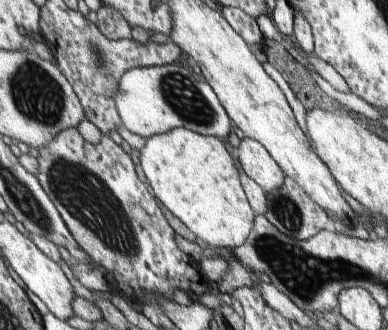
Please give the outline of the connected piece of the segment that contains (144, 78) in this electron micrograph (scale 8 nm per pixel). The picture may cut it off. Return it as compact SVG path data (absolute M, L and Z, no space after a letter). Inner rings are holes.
M185 61L132 68L121 79L121 90L118 90L116 99L122 125L128 131L145 138L165 134L174 128L186 128L226 140L234 127L217 92L200 77L200 72L193 65L188 65Z

